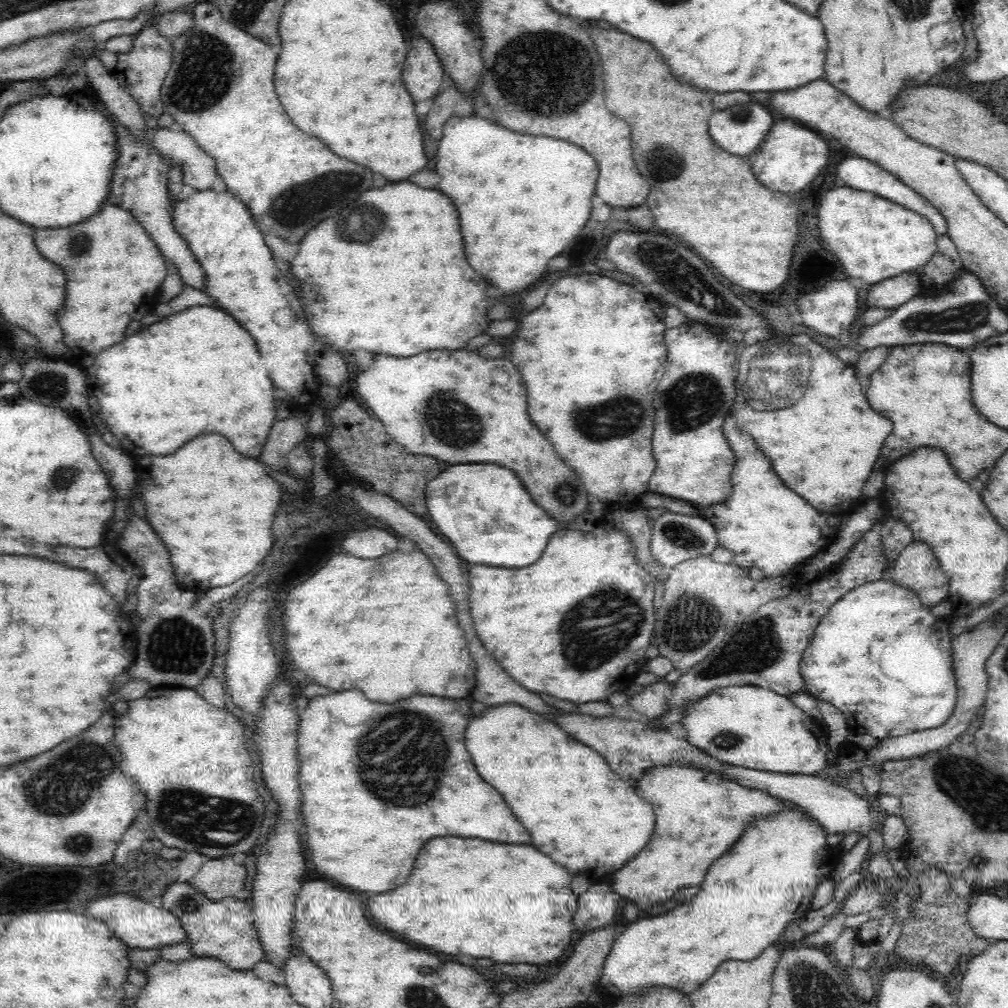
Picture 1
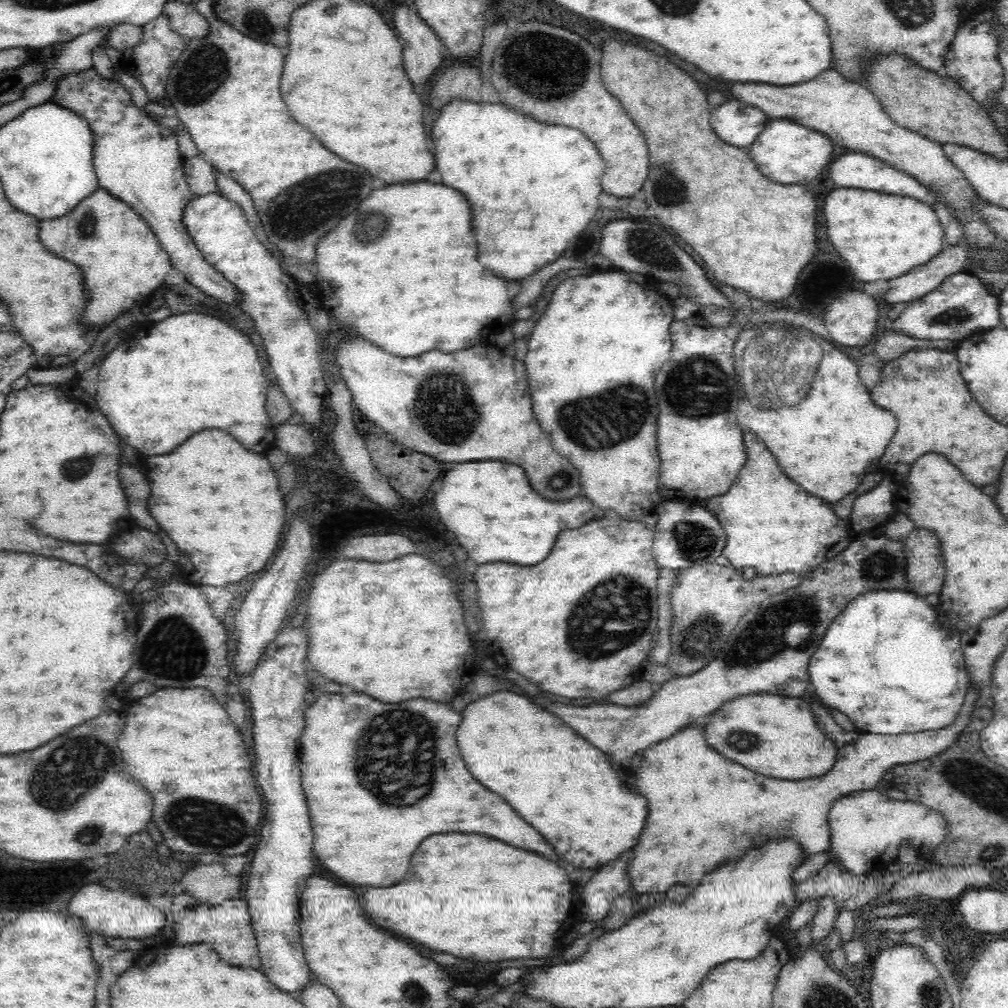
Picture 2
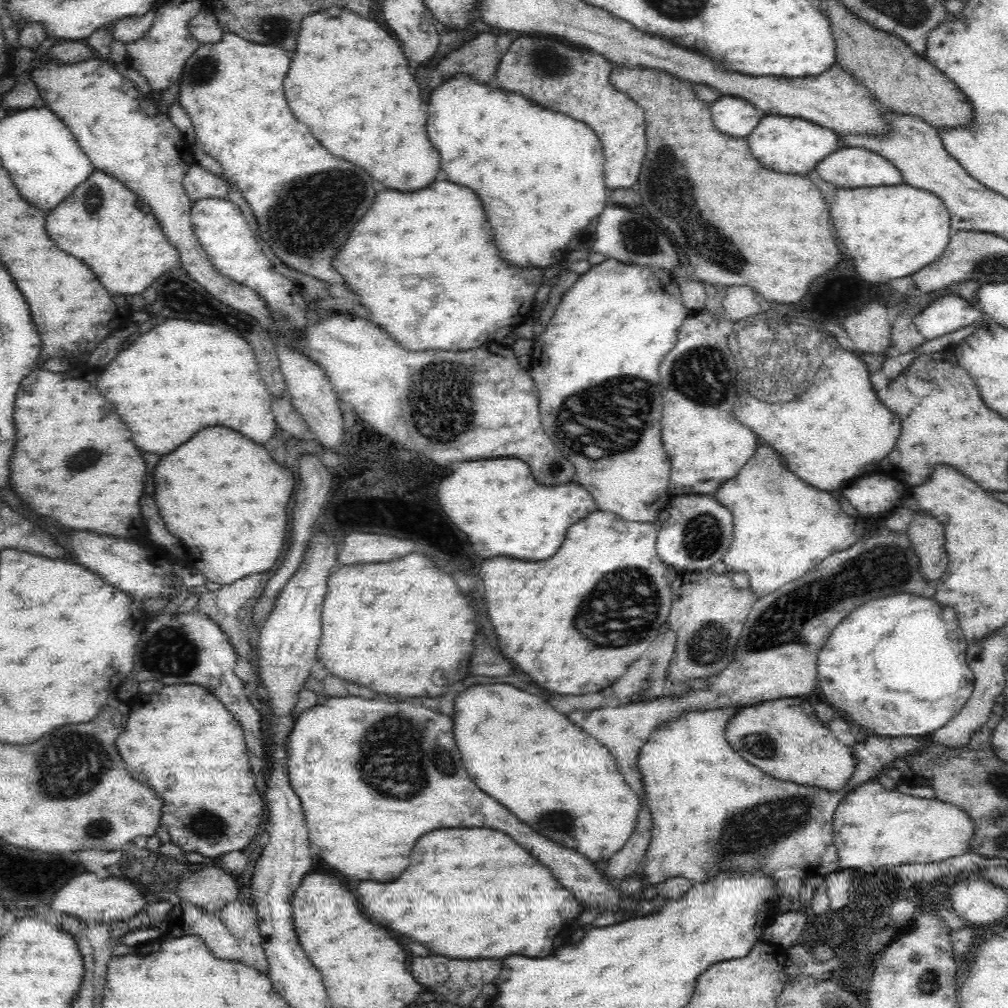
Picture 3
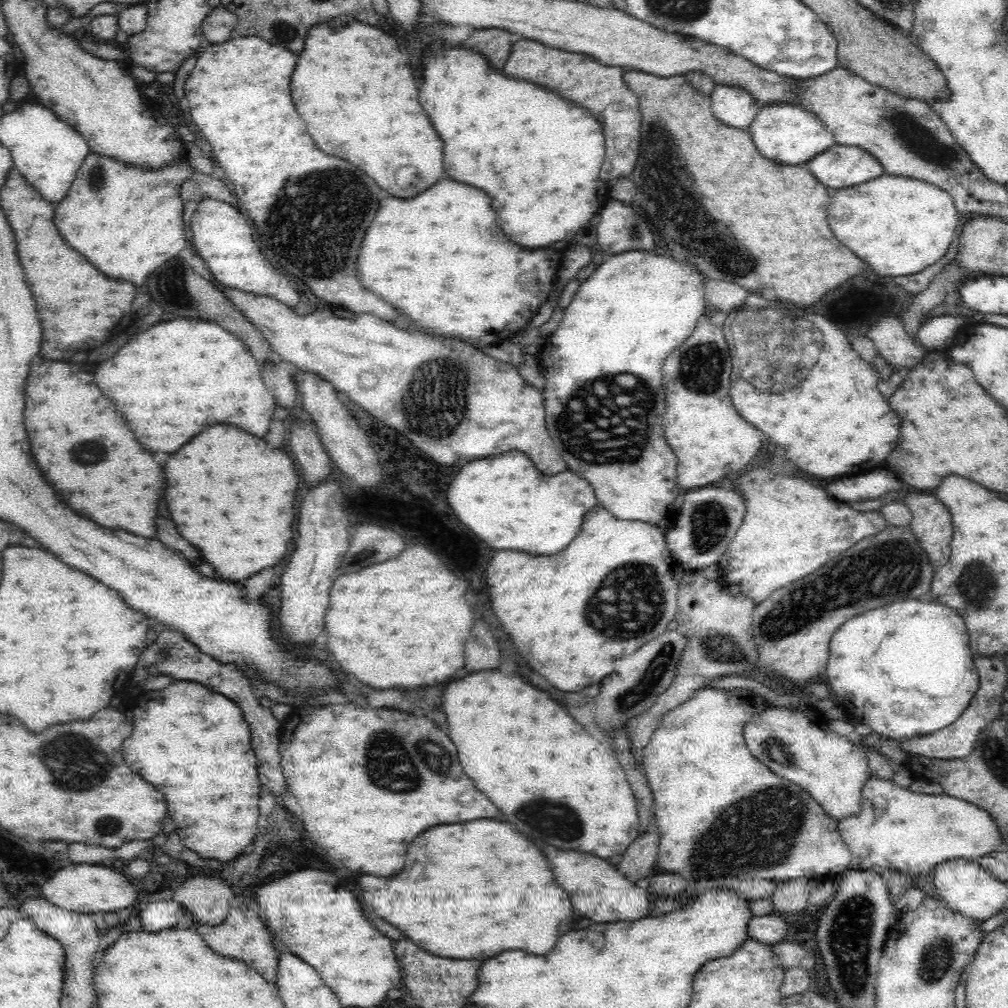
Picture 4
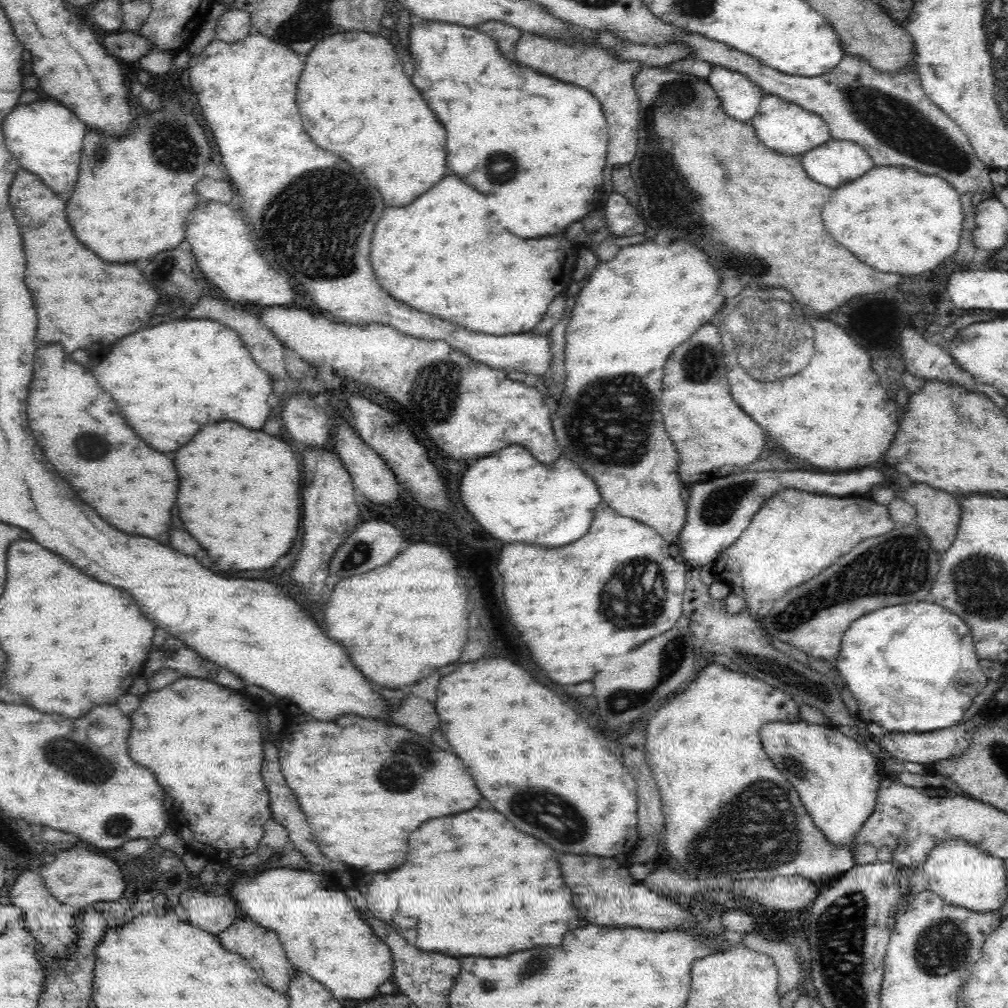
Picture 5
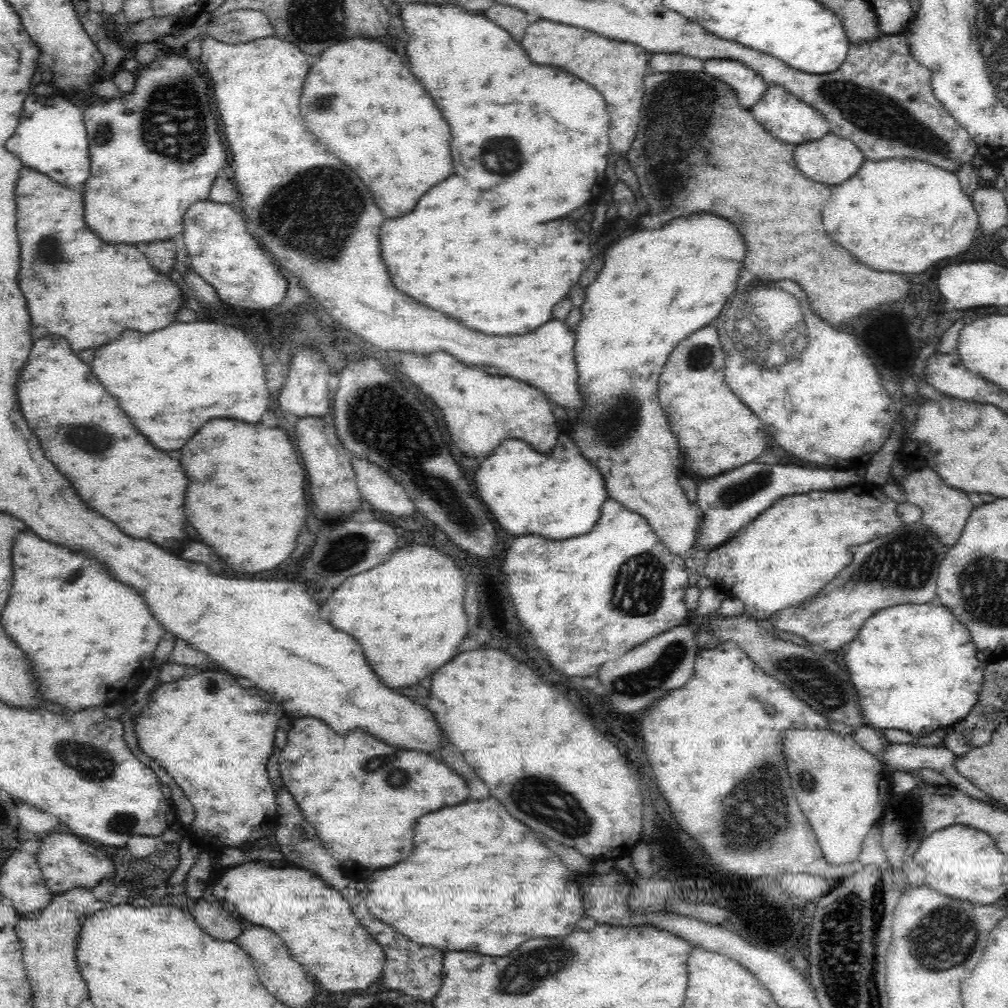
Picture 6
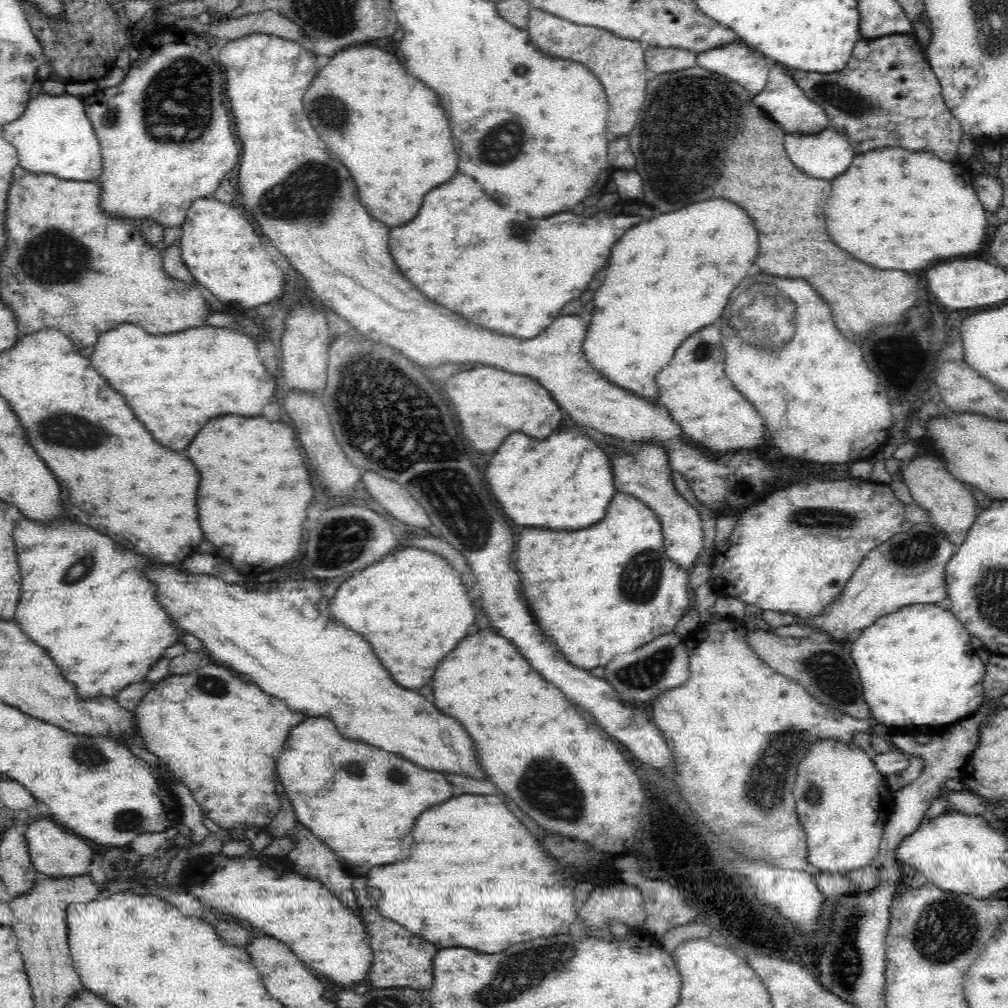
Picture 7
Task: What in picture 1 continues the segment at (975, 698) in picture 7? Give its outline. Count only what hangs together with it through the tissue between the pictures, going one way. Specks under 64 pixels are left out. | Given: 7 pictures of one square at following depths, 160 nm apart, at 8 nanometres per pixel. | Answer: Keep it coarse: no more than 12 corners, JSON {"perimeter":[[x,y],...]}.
{"perimeter":[[869,582],[800,664],[875,739],[954,714],[953,618]]}

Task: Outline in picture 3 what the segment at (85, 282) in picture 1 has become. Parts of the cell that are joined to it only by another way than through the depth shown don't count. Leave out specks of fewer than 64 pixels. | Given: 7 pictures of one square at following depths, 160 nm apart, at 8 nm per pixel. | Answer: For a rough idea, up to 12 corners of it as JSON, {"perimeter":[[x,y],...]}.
{"perimeter":[[97,168],[48,236],[110,294],[180,261],[154,212]]}

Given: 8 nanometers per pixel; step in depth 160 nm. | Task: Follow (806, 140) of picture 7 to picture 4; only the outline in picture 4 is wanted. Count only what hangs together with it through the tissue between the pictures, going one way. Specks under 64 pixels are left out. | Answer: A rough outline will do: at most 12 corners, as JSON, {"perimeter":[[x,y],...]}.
{"perimeter":[[838,143],[805,167],[836,189],[885,173],[869,152]]}

